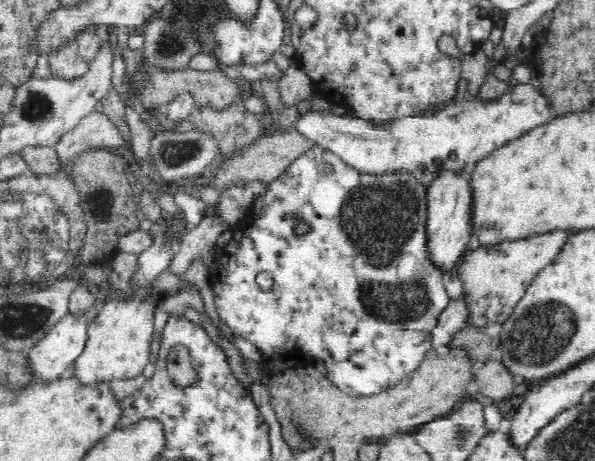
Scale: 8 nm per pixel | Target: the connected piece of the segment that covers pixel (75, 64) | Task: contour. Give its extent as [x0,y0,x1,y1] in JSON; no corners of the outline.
[35,41,88,80]

